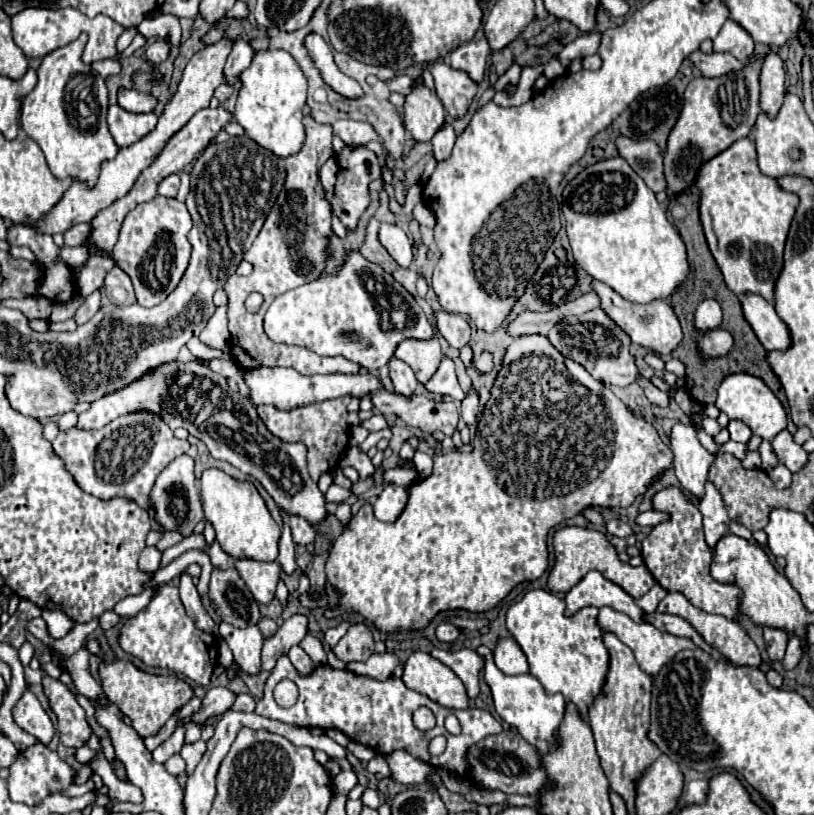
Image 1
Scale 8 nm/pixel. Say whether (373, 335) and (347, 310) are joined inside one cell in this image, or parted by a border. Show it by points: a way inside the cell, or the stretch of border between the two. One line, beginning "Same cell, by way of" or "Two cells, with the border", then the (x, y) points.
Same cell, by way of (364, 321)

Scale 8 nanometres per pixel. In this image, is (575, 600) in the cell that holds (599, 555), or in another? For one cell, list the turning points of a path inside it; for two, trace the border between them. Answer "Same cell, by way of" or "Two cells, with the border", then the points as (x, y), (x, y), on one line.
Two cells, with the border (562, 595), (565, 595), (574, 585), (577, 585), (586, 573), (596, 570), (600, 571), (606, 579), (613, 581), (616, 585), (620, 585), (635, 600)

